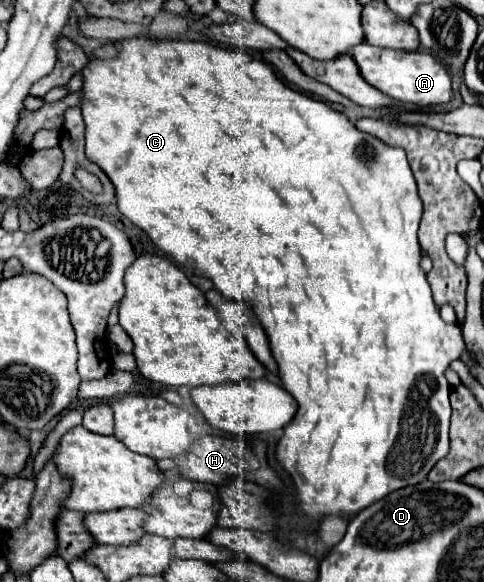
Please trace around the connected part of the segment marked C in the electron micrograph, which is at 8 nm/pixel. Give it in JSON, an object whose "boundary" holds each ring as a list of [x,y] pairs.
{"boundary":[[[147,38],[121,40],[119,58],[91,60],[85,66],[83,76],[81,110],[85,120],[85,152],[115,184],[119,212],[145,230],[153,244],[177,264],[197,276],[209,278],[225,298],[245,302],[269,338],[281,386],[289,390],[299,404],[297,416],[285,426],[285,434],[277,442],[275,458],[297,488],[295,506],[303,514],[303,520],[309,524],[317,524],[327,516],[351,520],[363,508],[385,498],[389,492],[425,480],[431,468],[449,454],[451,386],[445,380],[445,370],[455,358],[459,358],[465,342],[461,328],[443,322],[439,316],[427,274],[421,268],[421,246],[417,240],[421,214],[419,196],[405,150],[375,140],[375,136],[357,130],[341,112],[285,86],[267,62],[257,60],[243,50],[225,50],[209,42],[151,42]]]}

